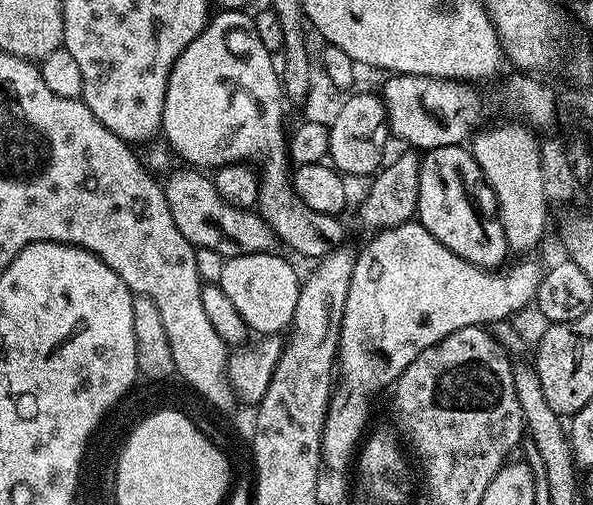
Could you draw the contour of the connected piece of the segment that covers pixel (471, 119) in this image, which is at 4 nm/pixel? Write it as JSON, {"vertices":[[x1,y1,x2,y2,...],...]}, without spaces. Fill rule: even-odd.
{"vertices":[[395,73,385,79,388,80,384,83,382,98,388,111,388,130,417,152,467,144,473,132,481,126,484,103,471,82]]}

